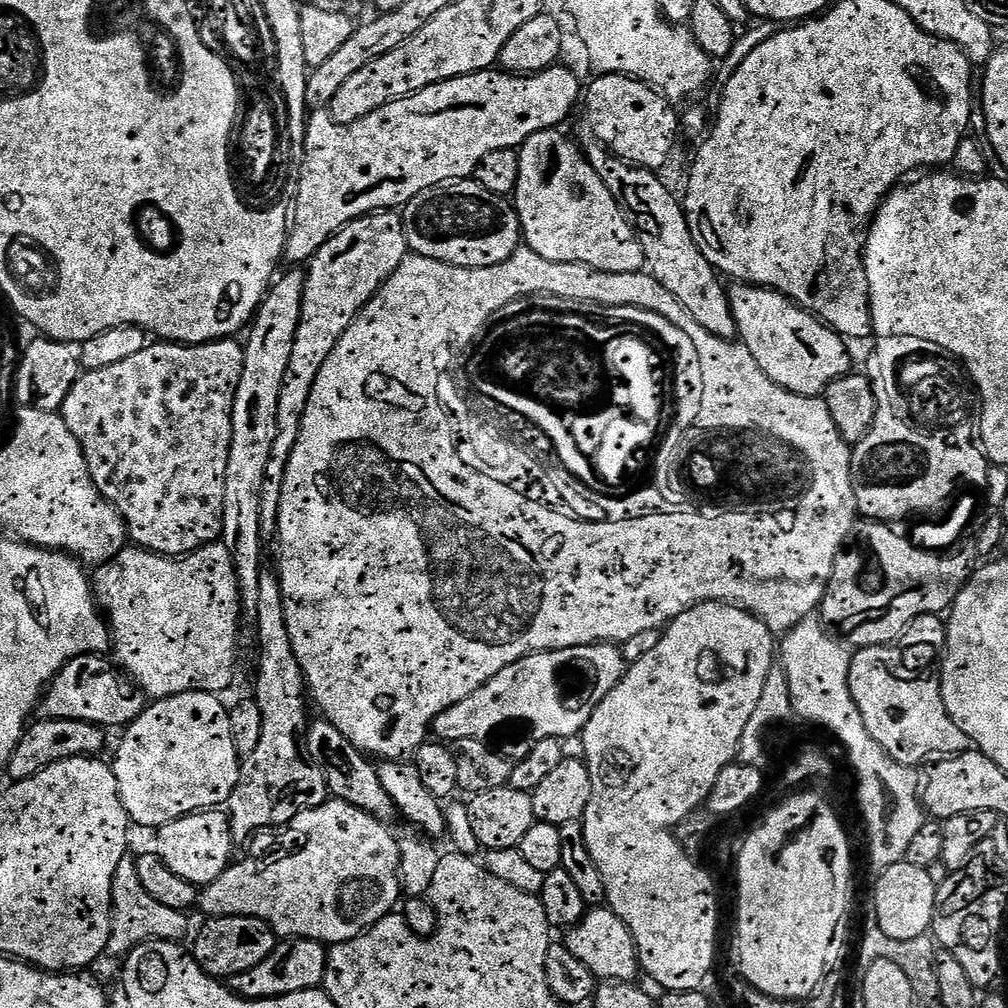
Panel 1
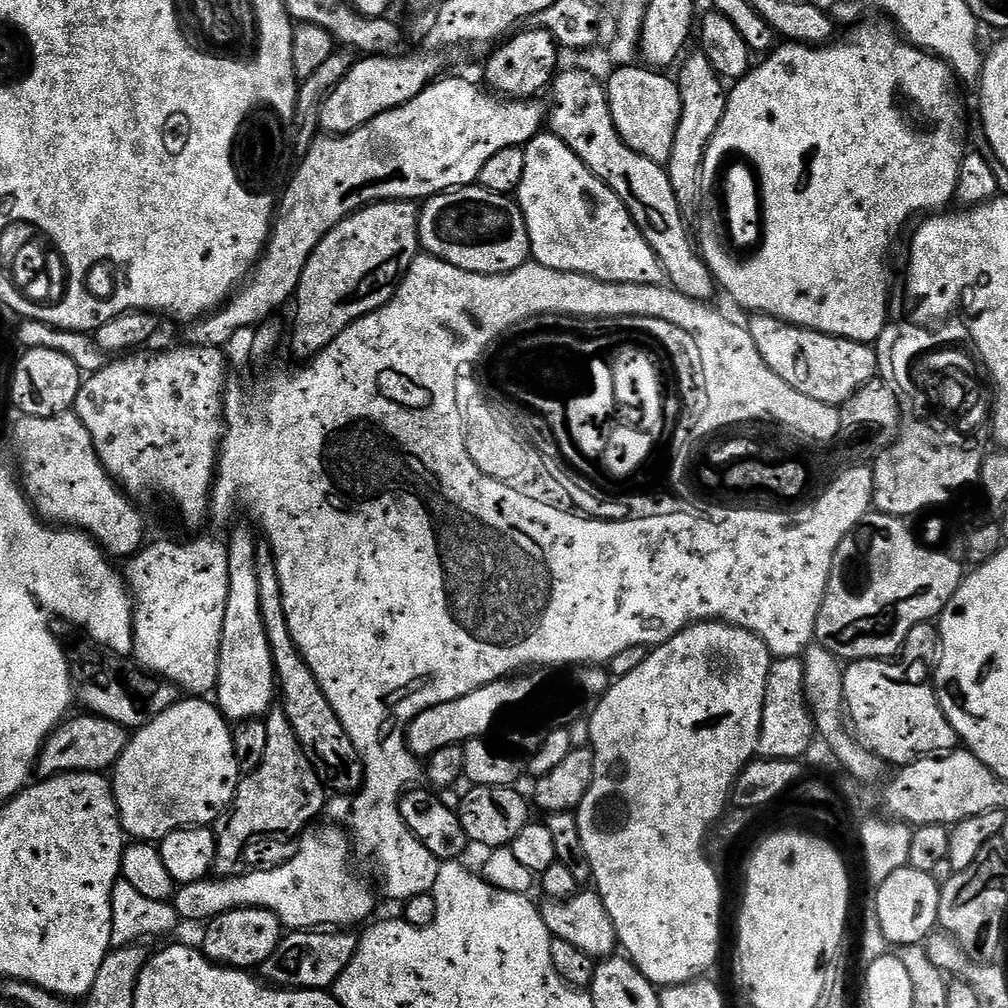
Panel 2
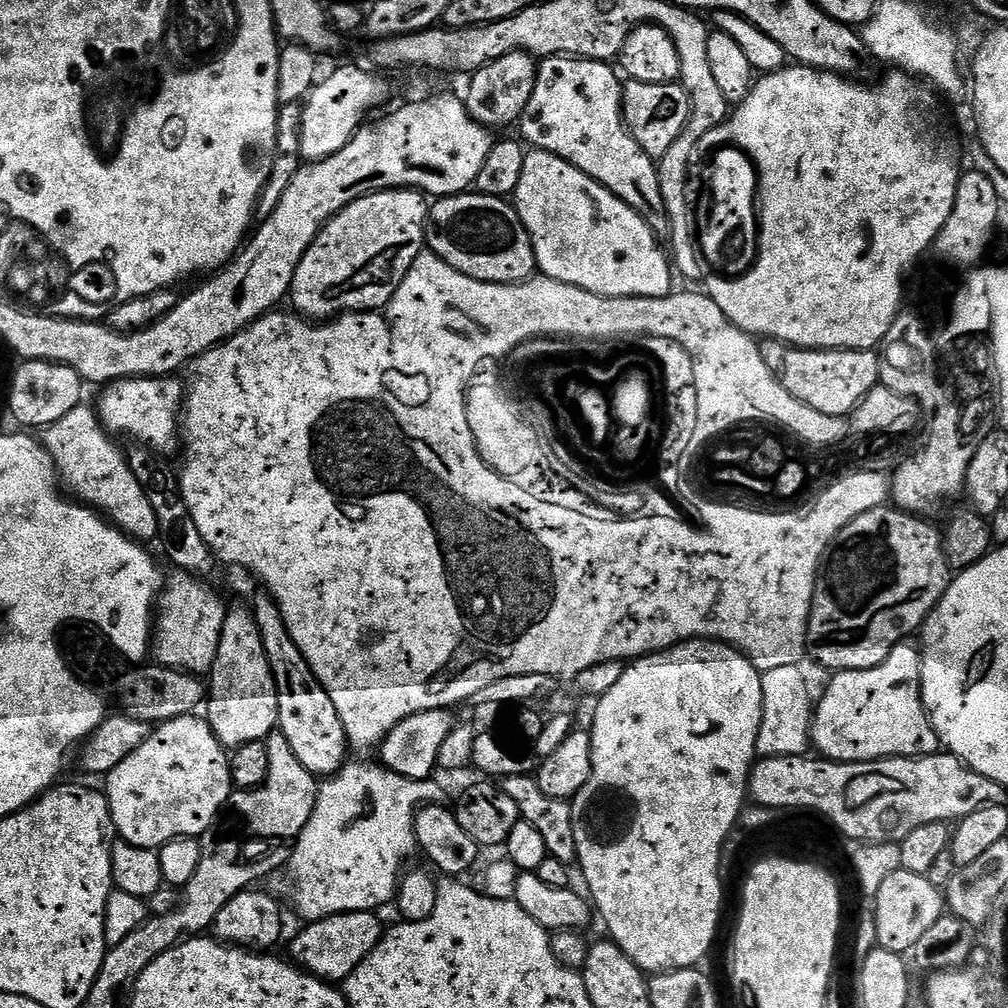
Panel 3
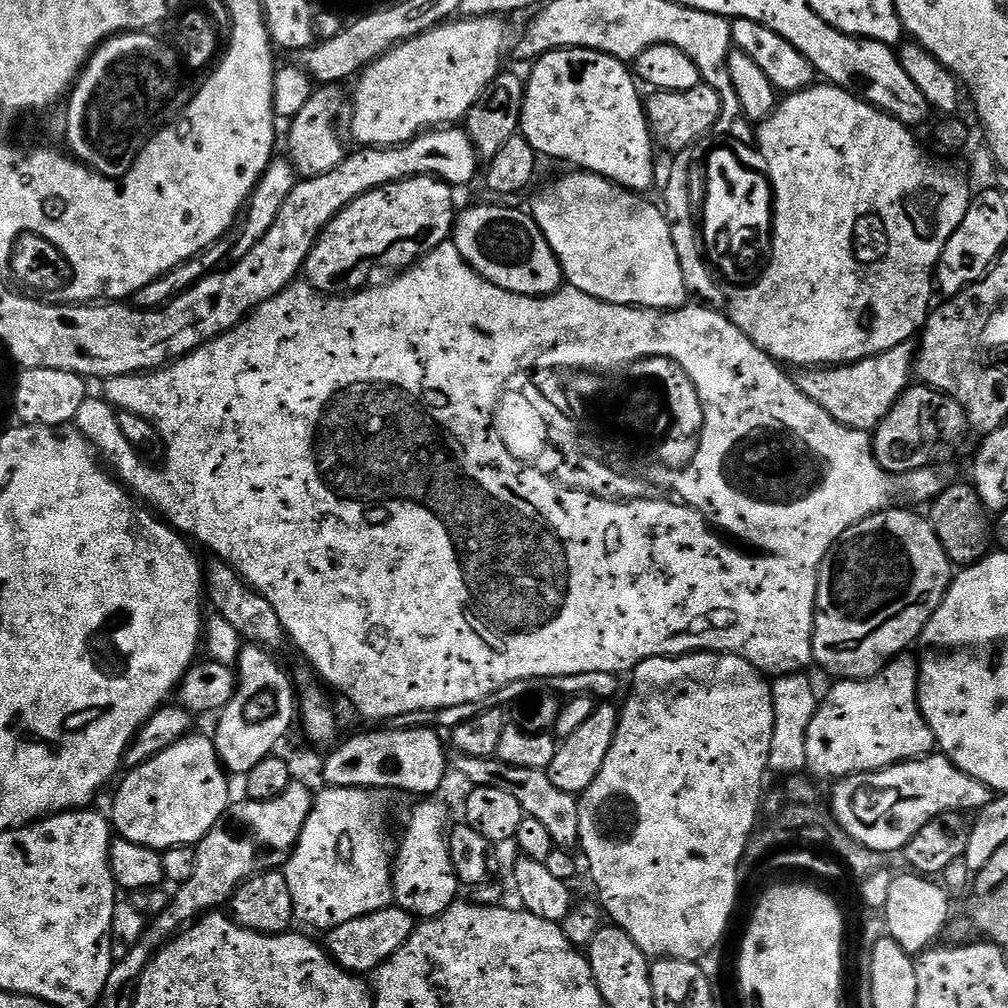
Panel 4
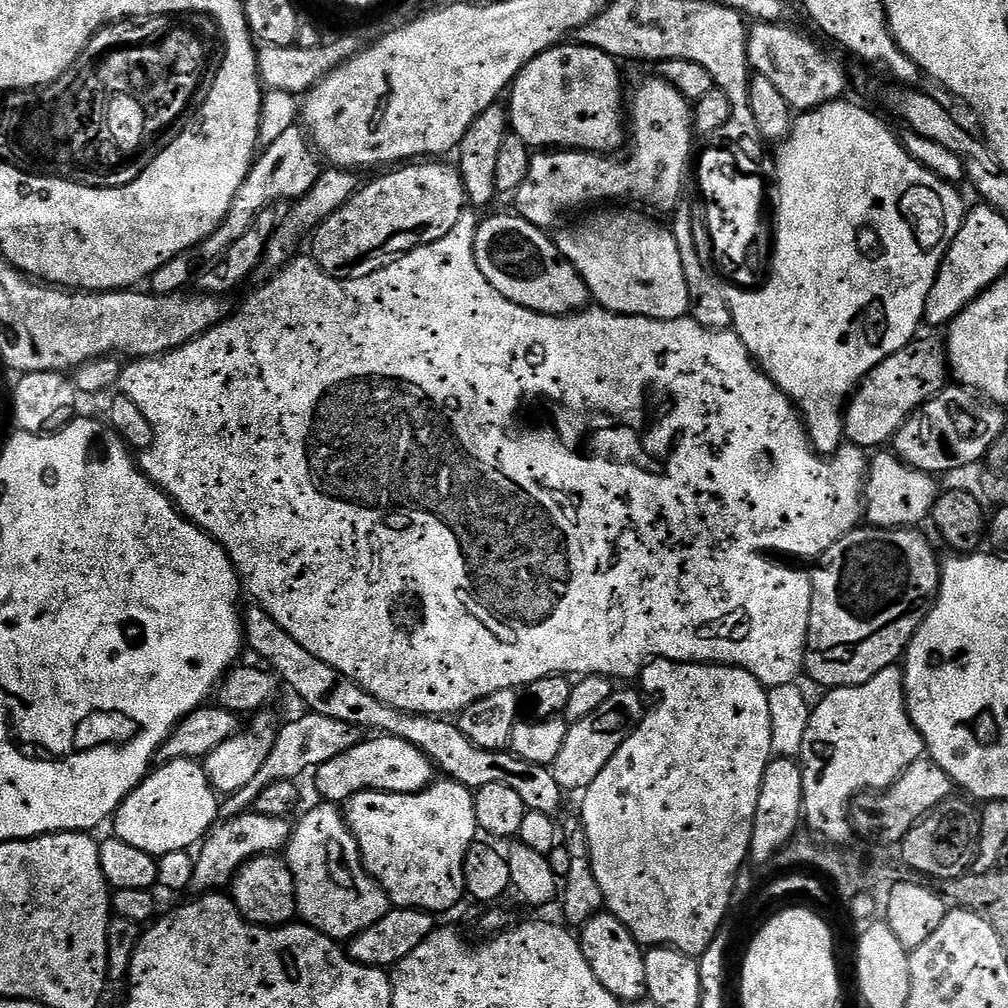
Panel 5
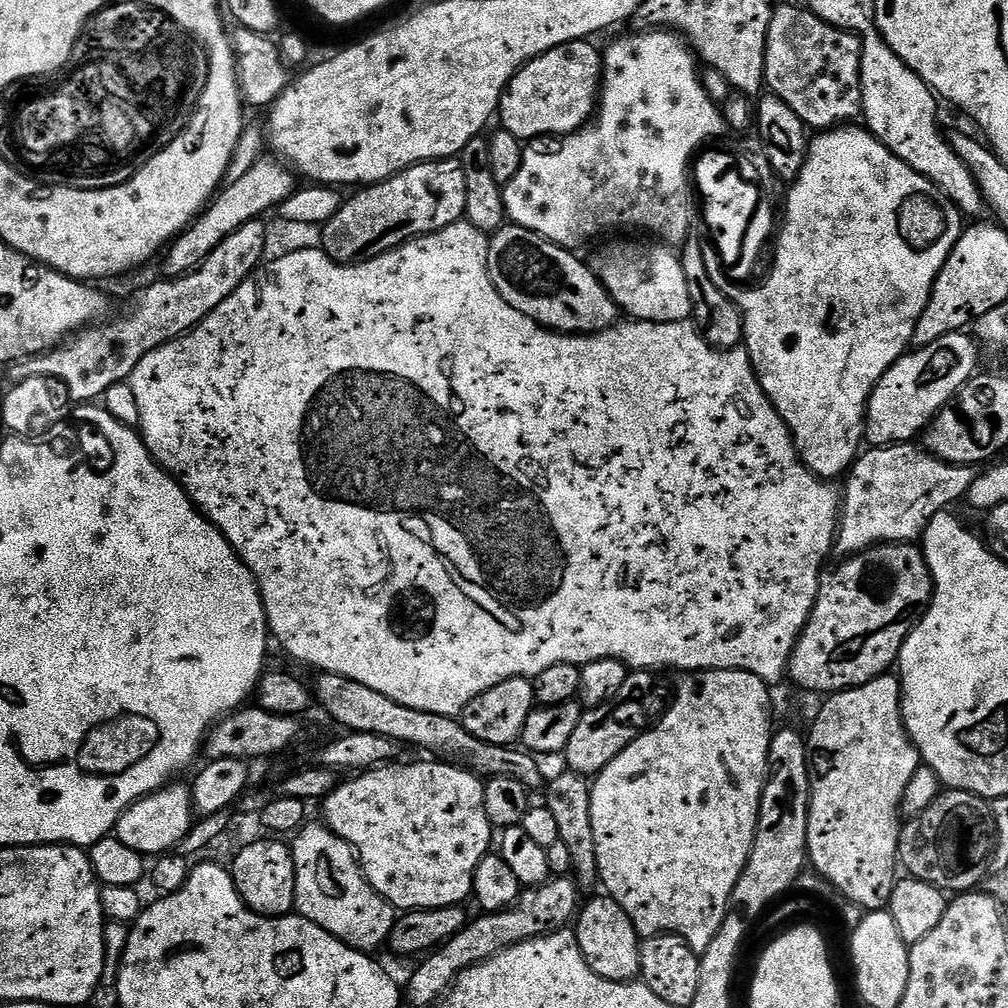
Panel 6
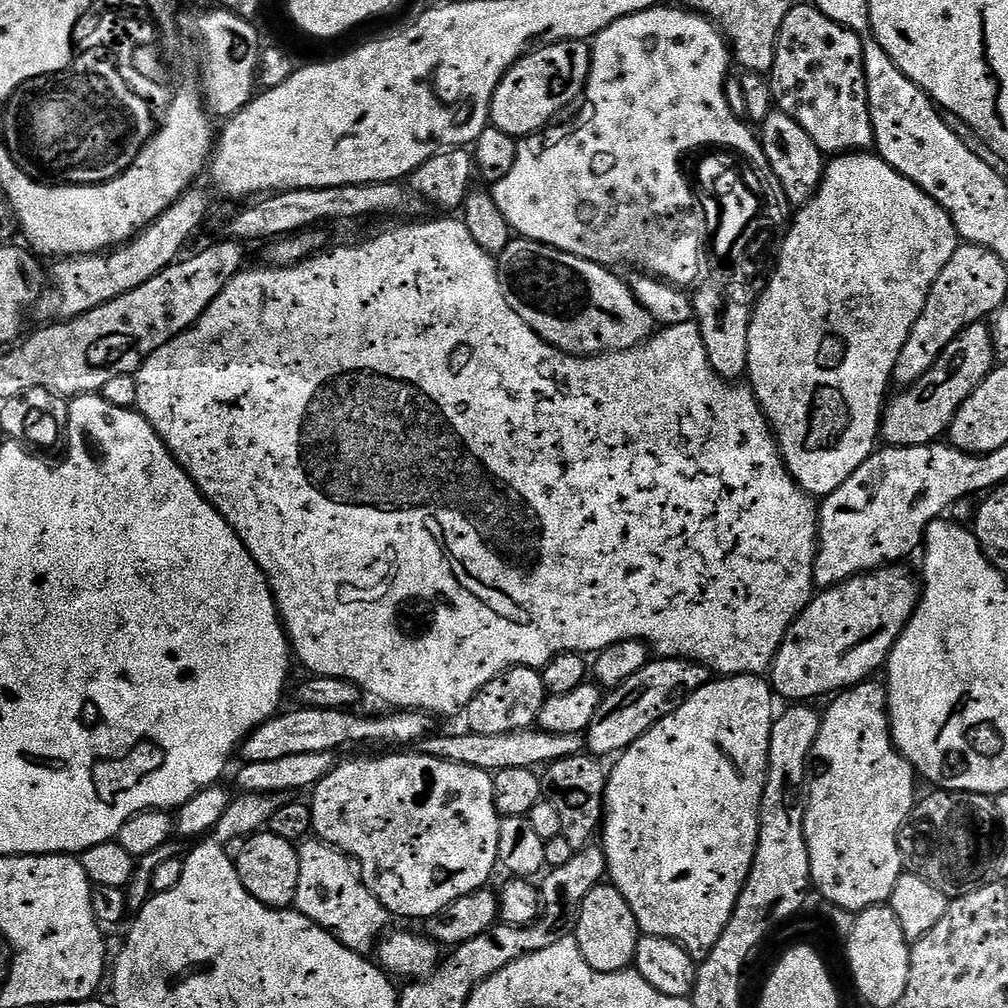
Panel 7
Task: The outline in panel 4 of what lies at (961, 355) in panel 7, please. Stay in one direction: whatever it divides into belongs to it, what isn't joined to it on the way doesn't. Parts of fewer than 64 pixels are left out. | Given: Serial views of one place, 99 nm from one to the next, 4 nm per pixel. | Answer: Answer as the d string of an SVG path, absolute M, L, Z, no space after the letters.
M915 343L899 344L888 352L855 360L852 364L800 370L795 373L794 379L798 390L802 390L810 402L818 402L818 406L822 406L830 418L848 428L871 433L880 425L882 418L890 414L893 402L910 386L917 351Z

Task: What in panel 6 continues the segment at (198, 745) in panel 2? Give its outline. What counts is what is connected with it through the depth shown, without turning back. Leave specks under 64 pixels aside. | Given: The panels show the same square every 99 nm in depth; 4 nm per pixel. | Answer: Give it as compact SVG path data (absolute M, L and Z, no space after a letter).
M169 783L141 800L135 800L118 818L114 829L116 839L126 842L130 850L138 850L148 858L171 853L176 844L182 842L184 835L192 829L194 823L189 785L176 783Z

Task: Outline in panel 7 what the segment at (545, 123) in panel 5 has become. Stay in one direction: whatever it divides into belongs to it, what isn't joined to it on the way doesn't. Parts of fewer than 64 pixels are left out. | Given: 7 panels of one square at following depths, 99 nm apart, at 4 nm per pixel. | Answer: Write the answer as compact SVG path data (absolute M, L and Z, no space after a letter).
M559 40L556 44L537 46L532 51L520 57L502 78L502 82L494 90L492 99L491 127L506 130L506 134L517 138L528 138L547 128L557 118L556 112L563 110L567 104L579 101L585 95L588 82L588 71L592 65L592 49L583 40Z

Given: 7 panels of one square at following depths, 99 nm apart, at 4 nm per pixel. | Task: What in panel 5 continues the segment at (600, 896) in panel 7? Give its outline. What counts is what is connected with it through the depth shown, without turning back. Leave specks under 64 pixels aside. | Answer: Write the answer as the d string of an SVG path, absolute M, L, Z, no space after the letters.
M605 910L599 916L590 918L590 922L579 929L578 939L586 962L590 962L590 970L594 970L594 978L598 978L598 982L602 982L602 986L606 986L614 998L635 1002L647 997L645 949L618 917Z

